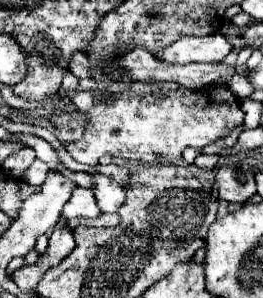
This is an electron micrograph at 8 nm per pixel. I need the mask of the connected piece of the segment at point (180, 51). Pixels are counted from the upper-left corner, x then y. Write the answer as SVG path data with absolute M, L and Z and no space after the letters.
M209 34L201 38L185 36L175 40L171 46L155 54L165 64L189 64L189 62L223 62L231 54L231 44L221 34Z

